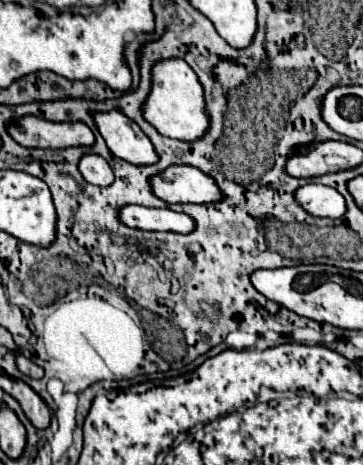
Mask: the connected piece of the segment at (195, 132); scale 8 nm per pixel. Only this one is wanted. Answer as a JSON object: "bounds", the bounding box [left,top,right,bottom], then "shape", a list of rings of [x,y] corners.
{"bounds":[144,59,210,143],"shape":[[[184,59],[160,61],[152,69],[152,93],[144,103],[144,117],[164,137],[192,143],[202,139],[210,127],[210,115],[206,113],[204,87],[198,75],[190,69]]]}

